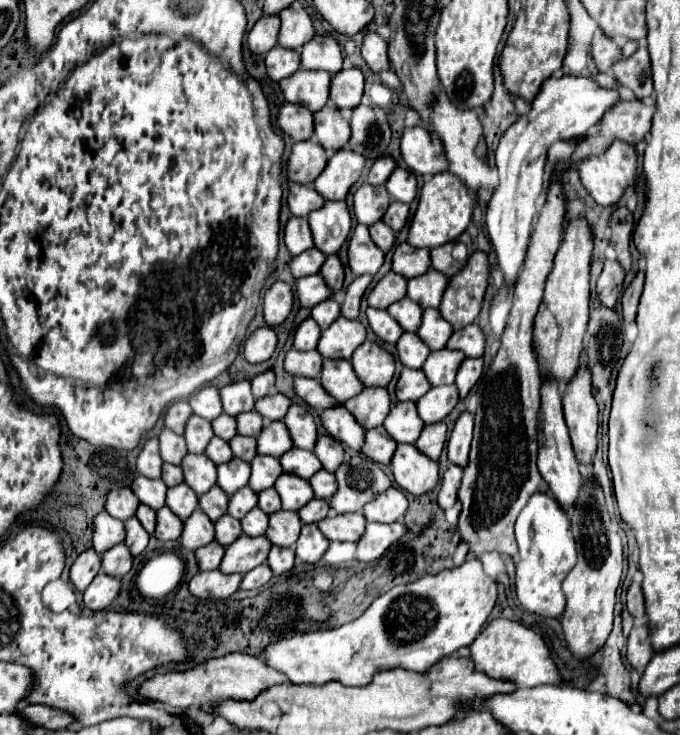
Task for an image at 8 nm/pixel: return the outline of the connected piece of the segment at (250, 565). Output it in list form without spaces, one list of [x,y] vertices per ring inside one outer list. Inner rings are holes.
[[[242,535],[232,545],[226,547],[226,555],[222,559],[220,571],[244,575],[268,559],[270,547],[272,547],[272,543],[268,543],[268,537],[264,537],[264,535],[262,537]]]

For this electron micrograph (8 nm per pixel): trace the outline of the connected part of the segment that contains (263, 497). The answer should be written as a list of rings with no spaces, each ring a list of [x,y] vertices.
[[[274,487],[272,489],[266,489],[266,491],[262,491],[262,493],[258,493],[258,507],[264,511],[264,513],[276,513],[276,511],[280,511],[280,497],[278,497],[278,493],[274,491]]]

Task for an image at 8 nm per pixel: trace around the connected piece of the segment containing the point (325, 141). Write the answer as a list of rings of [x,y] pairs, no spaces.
[[[326,105],[322,111],[314,113],[314,133],[320,145],[326,151],[340,151],[348,145],[350,139],[350,125],[346,119],[342,119],[340,111],[336,107]]]

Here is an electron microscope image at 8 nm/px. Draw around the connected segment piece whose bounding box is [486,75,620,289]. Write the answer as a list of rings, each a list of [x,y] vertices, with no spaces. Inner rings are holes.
[[[550,77],[542,83],[538,95],[530,103],[530,111],[520,115],[518,121],[500,137],[496,149],[496,167],[500,183],[492,193],[486,207],[486,229],[498,253],[498,263],[504,273],[506,285],[512,289],[522,269],[534,217],[540,211],[544,195],[544,167],[548,149],[556,141],[572,141],[586,135],[594,123],[618,101],[618,91],[600,87],[594,79],[586,77]]]

